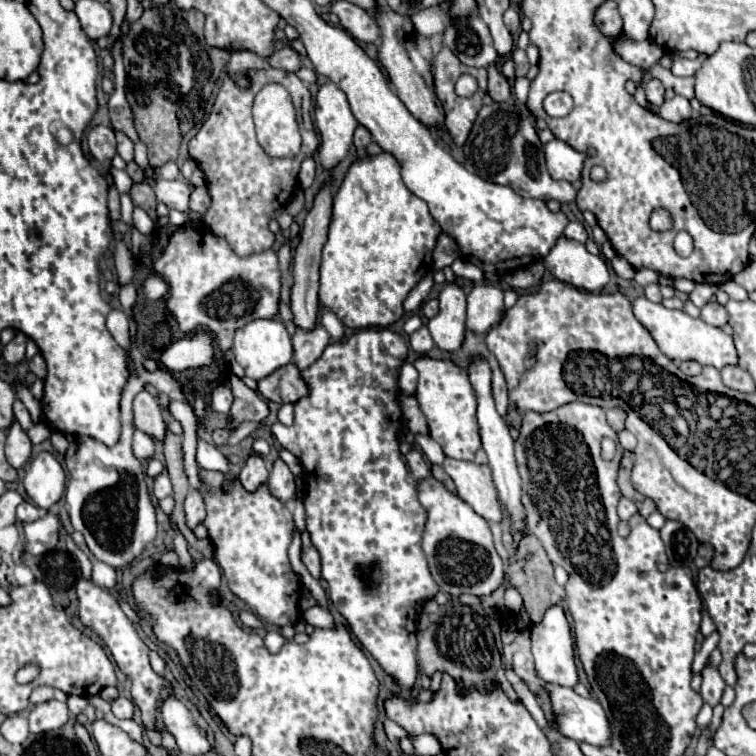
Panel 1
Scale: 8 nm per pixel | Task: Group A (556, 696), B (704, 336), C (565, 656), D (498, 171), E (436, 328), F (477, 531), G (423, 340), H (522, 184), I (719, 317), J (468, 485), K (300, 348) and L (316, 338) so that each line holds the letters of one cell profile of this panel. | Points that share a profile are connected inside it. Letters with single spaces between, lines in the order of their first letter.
A
B
C
D H
E
F
G
I
J
K L

